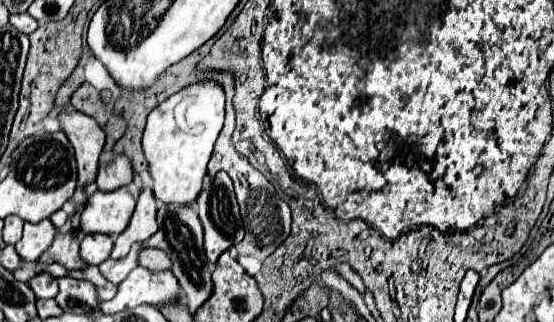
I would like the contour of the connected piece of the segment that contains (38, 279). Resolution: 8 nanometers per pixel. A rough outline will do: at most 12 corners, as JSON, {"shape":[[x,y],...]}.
{"shape":[[47,269],[29,281],[37,299],[57,295],[57,279]]}

